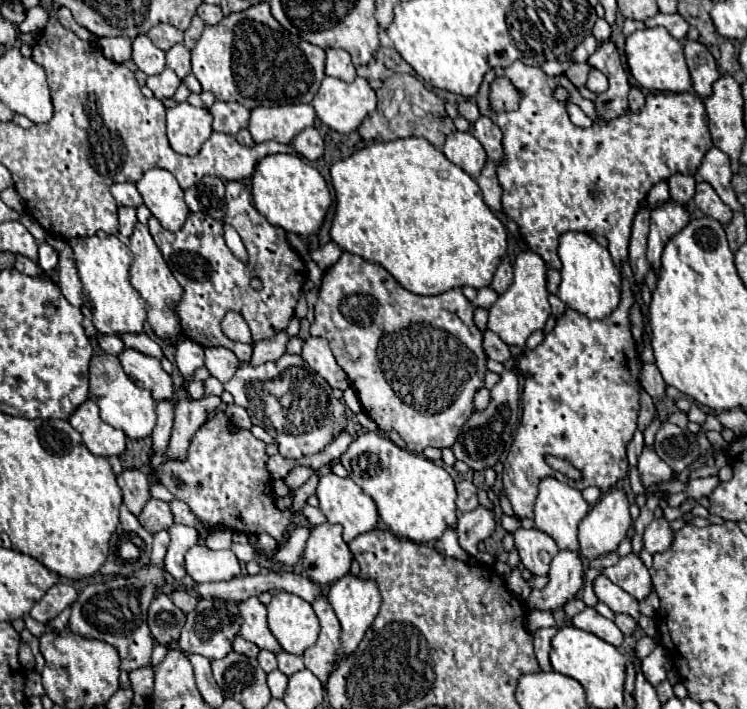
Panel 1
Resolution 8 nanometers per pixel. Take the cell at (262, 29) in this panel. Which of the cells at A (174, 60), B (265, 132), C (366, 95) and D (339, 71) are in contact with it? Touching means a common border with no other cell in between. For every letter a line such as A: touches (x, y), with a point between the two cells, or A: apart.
A: touches (190, 61)
B: touches (280, 105)
C: touches (318, 89)
D: touches (324, 63)

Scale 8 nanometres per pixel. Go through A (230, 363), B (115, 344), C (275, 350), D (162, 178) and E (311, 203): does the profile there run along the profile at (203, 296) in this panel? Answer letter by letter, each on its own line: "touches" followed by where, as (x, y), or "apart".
A: touches (228, 349)
B: apart
C: touches (269, 337)
D: touches (169, 229)
E: touches (260, 213)

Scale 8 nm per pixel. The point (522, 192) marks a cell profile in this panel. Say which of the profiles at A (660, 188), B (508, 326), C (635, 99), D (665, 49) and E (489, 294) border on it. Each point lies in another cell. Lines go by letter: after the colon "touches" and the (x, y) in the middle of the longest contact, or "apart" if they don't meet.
A: touches (652, 186)
B: touches (539, 255)
C: touches (640, 110)
D: touches (672, 92)
E: apart

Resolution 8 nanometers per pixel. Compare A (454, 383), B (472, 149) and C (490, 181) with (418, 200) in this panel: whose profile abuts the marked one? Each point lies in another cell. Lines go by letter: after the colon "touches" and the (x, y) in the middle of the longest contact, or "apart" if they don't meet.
A: touches (396, 279)
B: touches (457, 165)
C: touches (483, 199)

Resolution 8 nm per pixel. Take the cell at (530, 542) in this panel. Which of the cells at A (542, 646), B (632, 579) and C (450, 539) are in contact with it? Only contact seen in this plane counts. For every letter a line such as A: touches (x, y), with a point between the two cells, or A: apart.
A: apart
B: apart
C: apart

